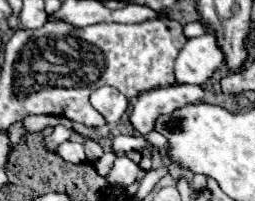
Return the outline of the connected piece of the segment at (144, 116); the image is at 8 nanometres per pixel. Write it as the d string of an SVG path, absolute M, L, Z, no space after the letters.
M173 84L167 88L155 88L143 92L133 102L129 124L139 134L149 134L155 128L155 120L161 114L171 114L191 102L203 100L203 88L191 84Z

